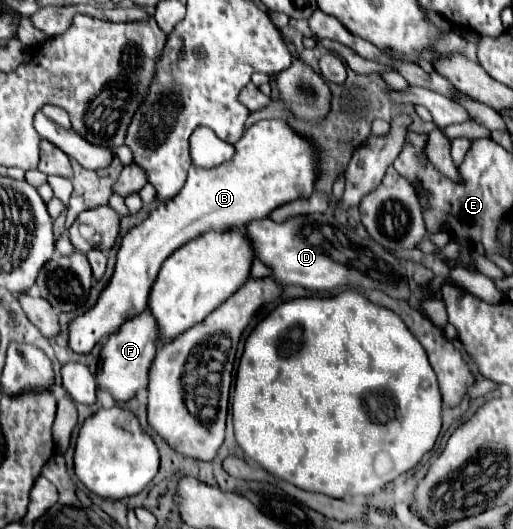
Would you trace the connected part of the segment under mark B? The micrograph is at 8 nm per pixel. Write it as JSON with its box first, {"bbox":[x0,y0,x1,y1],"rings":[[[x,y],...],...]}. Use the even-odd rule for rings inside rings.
{"bbox":[68,120,316,354],"rings":[[[260,120],[254,126],[250,126],[244,132],[244,136],[236,142],[234,160],[230,160],[228,164],[222,164],[220,168],[212,168],[212,170],[202,170],[202,168],[192,166],[182,190],[174,198],[160,202],[156,206],[156,210],[152,210],[144,222],[140,222],[138,226],[134,226],[126,232],[120,248],[118,248],[114,274],[112,274],[110,282],[106,284],[106,288],[100,292],[98,302],[88,312],[84,312],[82,316],[76,316],[68,322],[68,346],[76,354],[88,354],[102,338],[118,332],[120,324],[142,314],[146,310],[148,294],[150,294],[150,288],[156,280],[156,274],[158,274],[162,262],[174,250],[184,246],[186,242],[194,240],[210,230],[226,232],[234,226],[246,224],[248,220],[264,218],[280,204],[310,196],[314,190],[314,180],[316,180],[316,164],[314,162],[316,162],[316,158],[314,158],[314,150],[310,148],[310,144],[306,144],[304,138],[300,138],[296,132],[292,132],[284,120]]]}

